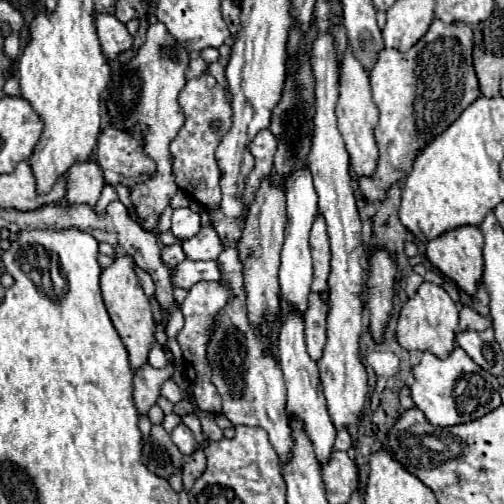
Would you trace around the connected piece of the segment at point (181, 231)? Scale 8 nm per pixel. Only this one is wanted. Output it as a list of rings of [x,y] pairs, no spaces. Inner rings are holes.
[[[174,209],[172,215],[172,233],[176,235],[176,239],[184,241],[194,237],[200,231],[200,215],[194,213],[192,209]]]

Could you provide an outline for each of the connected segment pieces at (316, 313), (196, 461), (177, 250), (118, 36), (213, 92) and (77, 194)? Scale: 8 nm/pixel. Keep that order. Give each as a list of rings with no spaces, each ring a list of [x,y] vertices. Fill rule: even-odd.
[[[310,293],[304,321],[306,321],[306,345],[314,361],[322,357],[322,349],[326,343],[326,315],[328,305],[320,301],[320,293]]]
[[[196,449],[196,451],[188,457],[188,461],[186,461],[184,469],[182,469],[182,481],[184,481],[184,491],[186,491],[186,493],[192,489],[194,481],[204,473],[204,467],[206,467],[204,453],[202,453],[202,449]]]
[[[180,241],[178,243],[174,243],[174,245],[162,245],[162,263],[166,265],[166,267],[176,267],[178,263],[182,263],[186,259],[186,255],[184,255],[184,251],[182,251],[182,247],[180,247]]]
[[[98,15],[96,17],[96,29],[100,47],[106,59],[114,59],[122,51],[128,51],[132,47],[132,37],[126,31],[126,25],[120,23],[112,15]]]
[[[206,71],[196,79],[188,79],[180,91],[180,107],[184,107],[186,123],[180,129],[180,135],[170,143],[172,151],[172,169],[176,175],[178,187],[192,199],[212,209],[220,203],[220,171],[214,159],[214,151],[222,135],[232,127],[232,111],[228,107],[226,91],[216,83],[216,79]]]
[[[88,161],[88,163],[76,163],[76,167],[72,167],[66,173],[66,195],[64,201],[70,207],[76,205],[94,205],[100,197],[102,187],[106,185],[104,175],[98,167],[96,161]]]

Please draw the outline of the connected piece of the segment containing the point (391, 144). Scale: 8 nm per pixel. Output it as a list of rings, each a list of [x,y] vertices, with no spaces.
[[[438,19],[430,25],[428,33],[406,53],[400,53],[396,49],[382,49],[378,53],[378,59],[370,71],[370,83],[372,83],[372,97],[374,103],[380,109],[380,121],[374,129],[376,145],[380,149],[378,165],[374,175],[360,177],[358,189],[366,203],[378,203],[384,201],[392,189],[394,183],[404,183],[406,177],[412,171],[414,159],[422,153],[422,149],[442,135],[460,115],[462,111],[472,105],[480,97],[478,79],[474,75],[472,67],[472,47],[470,47],[470,27],[468,25],[446,25]]]

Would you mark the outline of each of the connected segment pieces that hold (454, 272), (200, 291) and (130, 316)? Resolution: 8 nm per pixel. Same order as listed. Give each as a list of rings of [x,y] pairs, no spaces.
[[[466,225],[466,227],[458,227],[454,231],[448,231],[434,241],[428,241],[426,255],[434,267],[438,267],[448,279],[452,279],[464,293],[468,293],[472,297],[472,295],[476,295],[478,283],[482,281],[482,275],[484,275],[482,247],[484,247],[484,237],[482,237],[480,229]]]
[[[200,281],[188,291],[188,297],[180,305],[180,311],[184,313],[184,329],[180,331],[176,341],[184,353],[190,389],[192,389],[192,395],[194,395],[198,407],[208,413],[214,413],[214,415],[222,411],[222,399],[216,393],[216,387],[210,383],[210,371],[208,371],[208,363],[206,363],[206,343],[212,335],[212,329],[210,329],[212,317],[216,315],[216,311],[220,311],[226,305],[228,299],[230,299],[230,291],[224,285],[220,285],[218,281]]]
[[[116,255],[114,263],[106,269],[102,269],[100,275],[100,287],[102,287],[102,297],[104,303],[120,335],[120,339],[124,341],[128,355],[130,355],[130,365],[132,369],[140,367],[140,363],[144,363],[148,359],[148,351],[150,351],[150,343],[154,339],[154,317],[152,317],[152,309],[149,299],[144,297],[138,275],[136,275],[136,267],[134,261],[130,259],[130,255]]]

